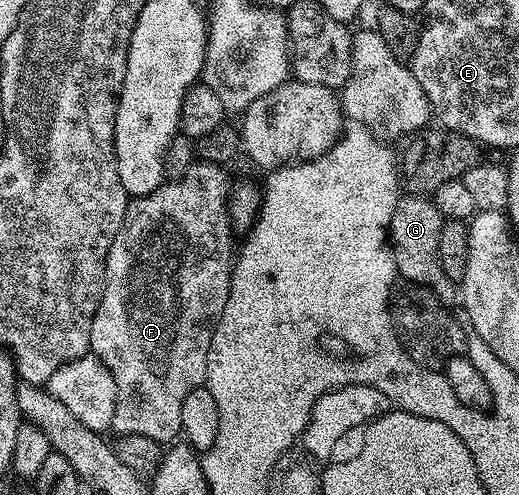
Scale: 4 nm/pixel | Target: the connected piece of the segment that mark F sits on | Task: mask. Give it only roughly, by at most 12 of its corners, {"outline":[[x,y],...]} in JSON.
{"outline":[[222,165],[128,204],[90,352],[174,442],[229,299]]}

